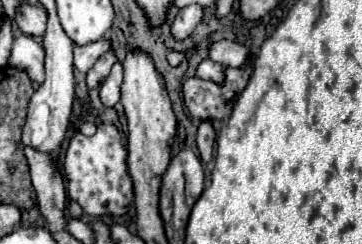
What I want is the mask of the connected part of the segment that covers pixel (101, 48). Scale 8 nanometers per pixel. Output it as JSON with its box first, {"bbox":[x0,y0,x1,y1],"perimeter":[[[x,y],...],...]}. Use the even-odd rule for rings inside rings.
{"bbox":[75,41,109,73],"perimeter":[[[95,41],[95,43],[89,43],[89,45],[83,45],[83,47],[75,47],[75,69],[79,69],[81,73],[87,73],[95,61],[107,51],[109,47],[109,41]]]}

